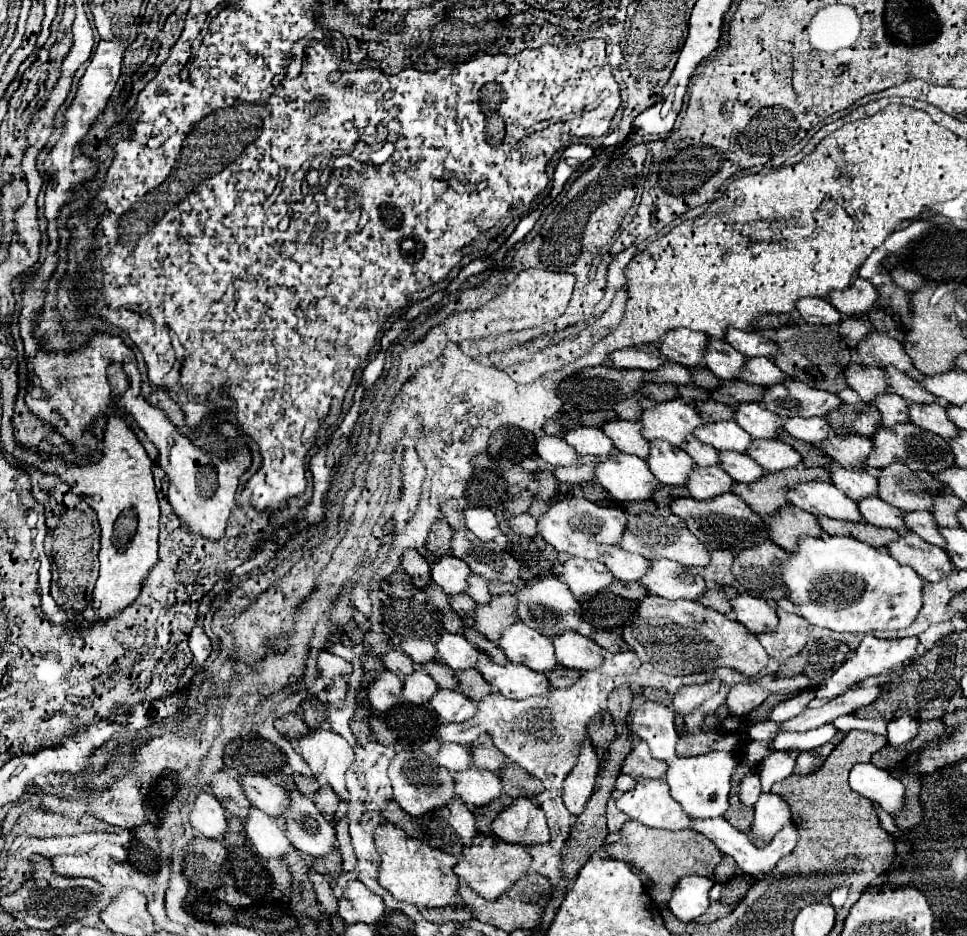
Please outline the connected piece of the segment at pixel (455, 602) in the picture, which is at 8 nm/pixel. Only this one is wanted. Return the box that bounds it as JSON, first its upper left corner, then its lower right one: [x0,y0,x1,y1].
[449,596,475,618]

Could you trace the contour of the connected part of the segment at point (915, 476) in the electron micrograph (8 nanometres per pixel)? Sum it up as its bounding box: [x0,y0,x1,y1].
[879,464,947,512]

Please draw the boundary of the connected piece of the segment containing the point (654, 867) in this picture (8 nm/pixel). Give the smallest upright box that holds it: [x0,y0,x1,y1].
[609,822,723,904]

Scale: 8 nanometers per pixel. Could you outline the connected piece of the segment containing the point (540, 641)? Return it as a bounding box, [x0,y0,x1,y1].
[501,622,557,672]

